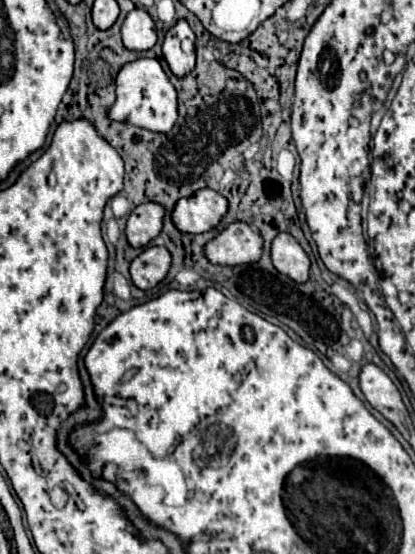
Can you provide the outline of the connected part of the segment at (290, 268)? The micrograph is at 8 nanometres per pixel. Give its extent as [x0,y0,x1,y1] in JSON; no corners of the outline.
[271,234,309,284]

